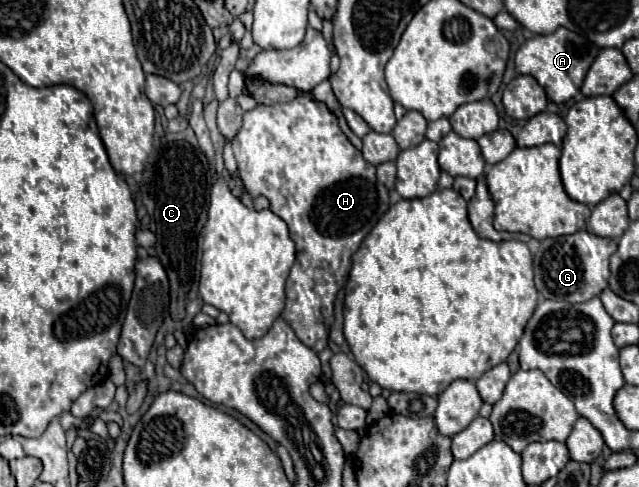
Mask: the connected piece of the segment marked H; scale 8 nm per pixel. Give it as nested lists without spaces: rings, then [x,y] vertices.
[[[299,92],[299,96],[287,104],[257,106],[255,110],[245,112],[243,126],[233,138],[233,152],[239,178],[243,180],[249,196],[253,200],[259,196],[269,200],[271,212],[287,222],[289,234],[297,246],[297,260],[287,278],[287,304],[281,312],[281,318],[293,328],[303,344],[315,352],[321,352],[329,342],[333,302],[349,278],[351,256],[357,252],[363,238],[371,232],[379,218],[387,212],[389,190],[377,182],[375,166],[369,164],[347,140],[337,124],[337,118],[327,110],[325,104],[315,102],[309,92]]]

